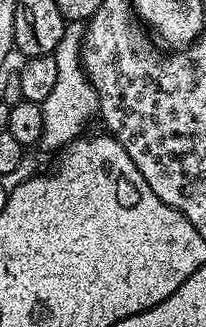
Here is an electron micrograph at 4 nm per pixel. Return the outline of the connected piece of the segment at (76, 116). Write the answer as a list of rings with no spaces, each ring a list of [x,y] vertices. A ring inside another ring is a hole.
[[[79,20],[68,21],[63,38],[59,40],[59,46],[51,53],[56,63],[56,81],[51,94],[40,105],[43,114],[43,132],[39,143],[41,148],[45,147],[49,152],[56,153],[65,149],[72,140],[78,139],[86,131],[85,126],[89,119],[92,116],[94,119],[98,115],[97,91],[95,86],[91,86],[81,61],[81,43],[84,37],[85,24]]]

